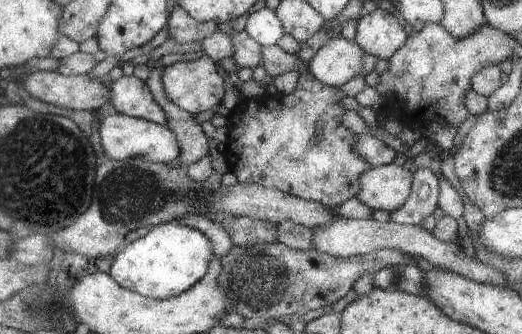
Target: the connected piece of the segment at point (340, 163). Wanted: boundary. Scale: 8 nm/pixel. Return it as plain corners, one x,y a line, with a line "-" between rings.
305,69
299,71
297,84
291,93
277,93
276,95
265,94
262,97
243,99
238,102
237,105
234,104
230,107
230,114
228,115
229,131
227,140
221,148
227,170
235,175
236,181
239,184
255,184
264,188
275,188
283,193
291,194
304,200
319,202
326,208
334,208
343,202
347,202
351,198
355,198
360,193
360,176
368,169
369,164
352,148
354,134
341,125
341,115
343,115
344,109
340,104
340,100
343,97
345,97
345,95
339,93
336,87
329,87
322,84
318,79
315,79
315,76
308,69

